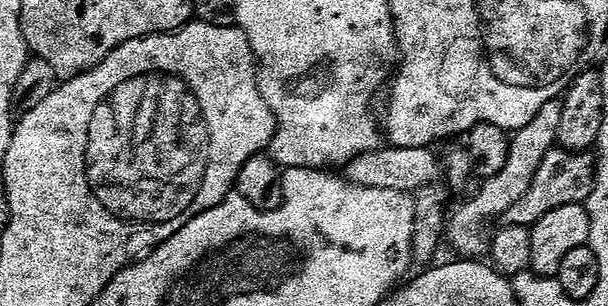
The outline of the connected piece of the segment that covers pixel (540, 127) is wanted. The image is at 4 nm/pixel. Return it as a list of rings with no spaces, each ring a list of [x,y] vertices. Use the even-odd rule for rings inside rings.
[[[561,99],[548,102],[541,108],[540,114],[528,122],[528,126],[510,136],[508,160],[504,162],[504,170],[500,174],[492,174],[481,181],[478,196],[471,198],[467,204],[458,204],[449,209],[446,222],[445,239],[458,251],[462,258],[482,258],[488,252],[488,232],[482,229],[482,223],[489,216],[501,217],[516,204],[532,186],[532,178],[536,178],[536,170],[540,170],[540,162],[558,143],[560,130]]]

